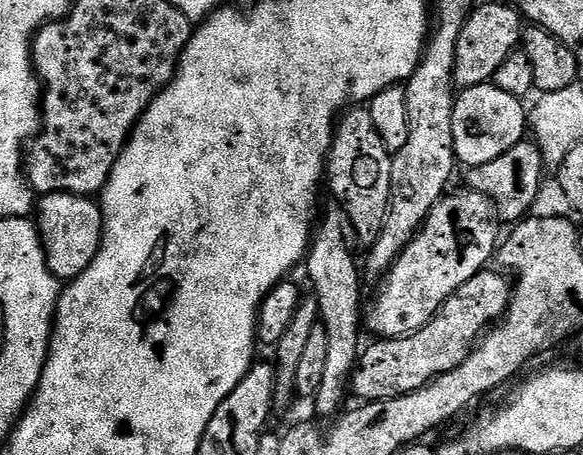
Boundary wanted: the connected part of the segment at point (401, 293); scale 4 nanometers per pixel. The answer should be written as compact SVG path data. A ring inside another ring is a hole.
M462 189L462 191L454 190L452 193L446 194L445 198L441 199L435 205L435 209L431 209L431 213L427 217L427 221L422 225L421 231L413 238L411 245L407 245L405 252L398 257L395 261L395 265L389 270L388 275L385 276L383 282L380 284L379 290L381 292L377 295L377 300L373 303L373 308L368 308L367 311L367 327L374 331L374 336L377 339L401 339L404 335L414 335L416 331L423 325L427 325L433 320L435 312L448 301L451 296L458 291L458 289L467 281L471 281L471 277L475 277L481 271L486 270L488 259L494 258L495 252L499 247L499 235L497 239L497 223L499 224L499 216L497 214L497 205L492 199L489 199L483 193L478 191L470 191L468 189Z

